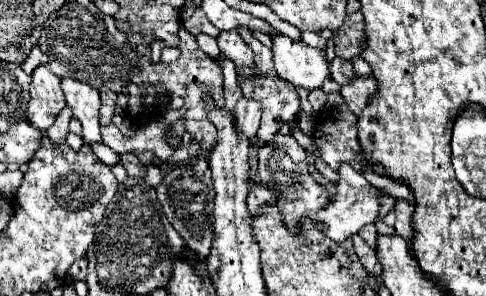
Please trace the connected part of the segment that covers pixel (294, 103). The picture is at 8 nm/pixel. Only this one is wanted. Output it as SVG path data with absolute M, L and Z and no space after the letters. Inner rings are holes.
M240 26L238 32L240 32L240 36L246 40L246 44L250 42L250 48L252 48L252 52L254 52L254 58L258 60L258 68L262 68L262 72L266 72L266 76L262 76L262 80L242 80L240 76L238 76L238 80L240 80L240 87L244 96L249 99L253 98L262 104L262 110L264 110L264 112L262 112L262 122L260 122L260 128L258 128L258 134L256 134L258 140L262 140L262 142L272 142L272 138L274 138L274 134L280 130L280 126L286 124L290 118L294 118L294 116L298 114L298 110L300 110L300 100L298 100L296 88L290 88L290 84L286 84L286 82L282 82L282 80L278 80L278 78L274 76L274 68L272 68L274 64L272 64L270 48L264 46L264 44L260 44L258 40L254 40L250 28Z

